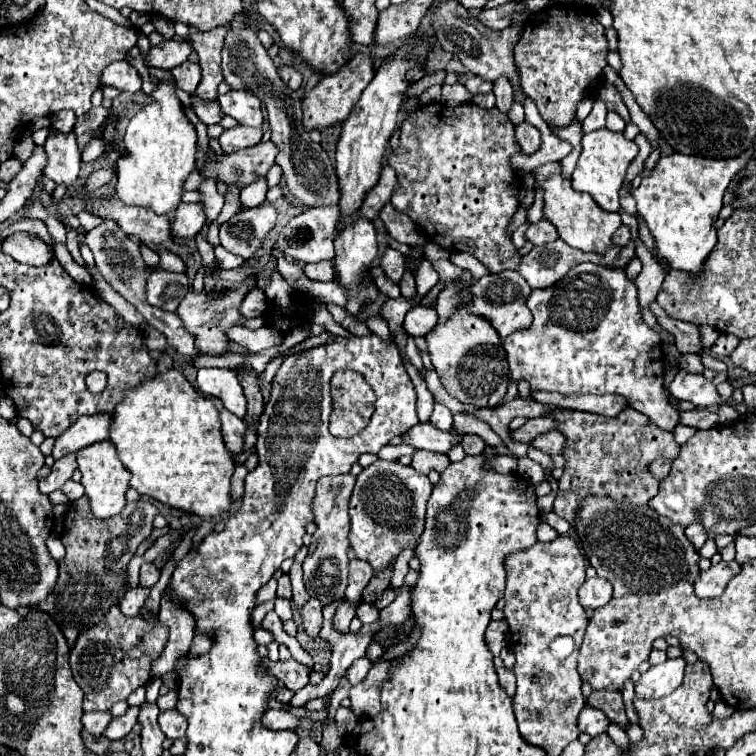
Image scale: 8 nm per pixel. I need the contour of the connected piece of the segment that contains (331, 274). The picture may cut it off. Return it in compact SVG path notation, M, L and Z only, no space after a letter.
M331 261L305 265L303 271L305 271L305 275L307 275L311 281L335 281L335 271L333 271Z

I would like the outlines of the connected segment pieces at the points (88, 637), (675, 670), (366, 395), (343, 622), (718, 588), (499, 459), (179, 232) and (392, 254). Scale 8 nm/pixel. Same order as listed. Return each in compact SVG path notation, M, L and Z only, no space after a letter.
M111 607L105 621L83 631L71 649L71 669L77 685L83 689L85 711L109 711L113 703L125 701L131 691L151 679L151 661L159 657L169 637L169 629L143 617L123 617L119 607Z
M679 657L679 659L667 659L665 663L661 663L657 667L651 667L635 683L635 697L659 699L659 697L669 695L683 681L685 665L687 665L685 659Z
M353 370L338 371L331 379L335 409L329 431L335 437L353 437L367 427L373 409L375 393L364 377Z
M345 601L345 603L339 605L339 609L337 609L337 613L335 613L335 619L333 619L333 623L335 623L335 627L337 627L339 631L343 631L343 633L349 631L349 623L351 623L353 617L355 617L355 609L357 609L357 605L351 603L351 601Z
M721 561L707 571L701 571L695 579L695 595L697 597L719 597L727 583L741 571L741 563L737 561Z
M496 455L493 459L487 461L485 466L500 474L508 474L517 471L518 463L516 458L506 455Z
M179 203L171 221L173 239L191 239L205 225L205 213L199 203Z
M387 247L385 253L383 253L383 257L381 257L381 263L379 263L379 265L381 265L381 269L385 271L385 275L387 275L391 281L399 283L399 281L401 281L401 275L403 275L405 261L406 258L403 257L399 251Z

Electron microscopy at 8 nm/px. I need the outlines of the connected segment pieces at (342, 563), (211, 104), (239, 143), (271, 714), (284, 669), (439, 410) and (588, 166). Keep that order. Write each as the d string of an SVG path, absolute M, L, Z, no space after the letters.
M351 473L321 477L315 487L313 499L313 523L317 525L313 533L313 543L309 545L309 555L303 563L305 571L305 587L311 597L317 597L323 605L331 605L331 601L339 601L345 597L347 579L349 579L349 497L355 485L355 477Z
M191 95L191 99L193 99L193 109L195 109L197 117L205 125L215 125L223 119L223 111L221 111L217 101L201 101L201 99L195 99L193 95Z
M237 125L233 129L227 129L221 137L219 137L219 143L223 147L225 153L235 153L239 149L247 149L247 147L253 147L261 141L261 135L263 135L263 129L255 129L255 127L243 127L243 125Z
M267 709L267 711L265 711L265 715L263 715L263 723L265 723L265 727L275 729L275 731L281 731L281 729L295 731L295 729L297 729L297 725L299 725L299 717L295 717L295 715L293 715L293 713L289 713L289 711Z
M265 657L263 663L267 663L267 669L271 671L271 675L275 675L275 677L277 677L287 689L291 689L291 691L299 691L299 689L305 687L307 681L309 681L309 671L311 671L311 669L309 669L307 665L295 661L295 659L273 663L273 661L269 661L269 659Z
M435 405L435 411L431 415L431 423L441 431L451 431L453 427L453 415L445 405Z
M599 129L593 133L585 133L583 151L579 155L577 167L571 175L573 189L591 195L591 199L605 211L619 211L619 189L625 177L629 163L637 155L637 145L623 137L623 133L613 133L609 129Z

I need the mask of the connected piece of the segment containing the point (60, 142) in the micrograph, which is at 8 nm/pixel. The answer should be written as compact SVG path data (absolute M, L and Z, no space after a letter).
M55 133L45 141L45 149L49 155L45 175L53 179L57 185L71 187L77 179L81 167L81 151L77 147L75 133Z

